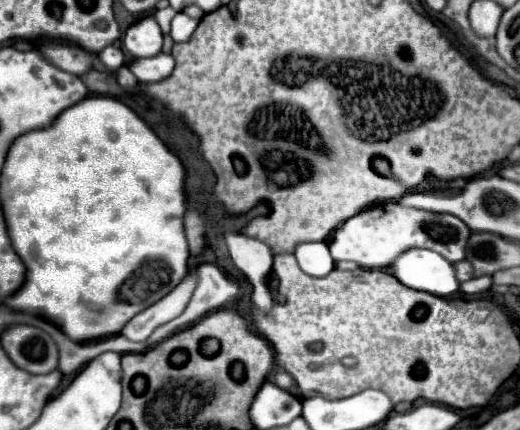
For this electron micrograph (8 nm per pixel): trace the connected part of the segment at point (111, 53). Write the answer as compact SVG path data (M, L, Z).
M109 45L99 53L99 61L105 63L109 69L119 69L125 63L125 53L121 47Z

